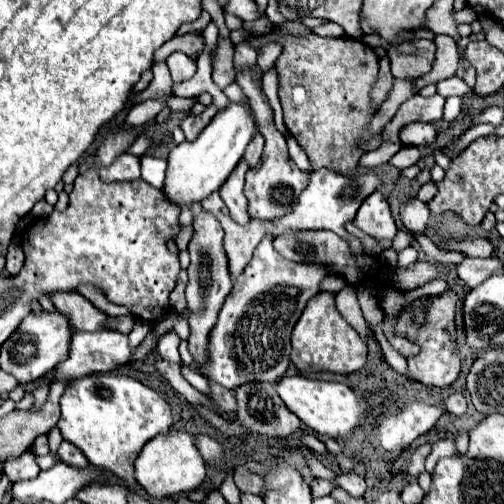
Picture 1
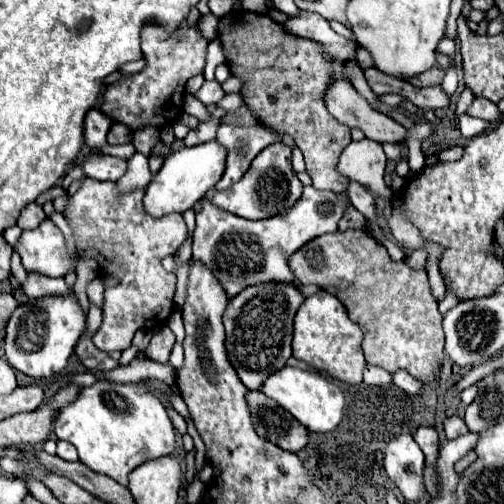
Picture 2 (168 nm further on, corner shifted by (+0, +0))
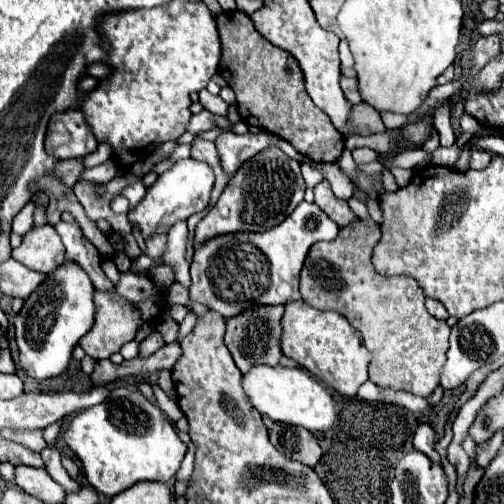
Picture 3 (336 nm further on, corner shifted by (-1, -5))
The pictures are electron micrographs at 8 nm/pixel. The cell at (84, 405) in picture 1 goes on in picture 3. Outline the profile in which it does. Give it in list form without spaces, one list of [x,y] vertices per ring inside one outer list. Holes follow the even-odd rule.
[[[115,387],[103,403],[71,417],[61,437],[81,459],[87,481],[107,497],[115,497],[137,481],[167,483],[175,477],[187,453],[187,447],[177,437],[173,425],[163,417],[163,411],[139,391],[127,387]],[[141,415],[147,417],[147,423],[141,423],[139,427]]]

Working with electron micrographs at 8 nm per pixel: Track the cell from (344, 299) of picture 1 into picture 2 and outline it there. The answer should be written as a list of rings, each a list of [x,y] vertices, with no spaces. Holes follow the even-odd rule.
[[[366,364],[364,368],[364,384],[368,386],[392,386],[392,376],[388,372],[384,372],[382,368],[376,368],[372,364]]]

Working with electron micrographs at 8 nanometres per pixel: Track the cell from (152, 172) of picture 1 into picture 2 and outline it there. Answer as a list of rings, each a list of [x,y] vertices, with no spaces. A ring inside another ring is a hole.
[[[136,152],[130,160],[128,160],[128,170],[126,170],[126,174],[116,182],[118,184],[118,190],[122,192],[122,194],[126,194],[128,190],[132,192],[132,190],[136,190],[136,188],[146,188],[148,184],[150,184],[150,180],[152,180],[152,172],[150,172],[150,168],[148,168],[148,158],[144,156],[144,154],[140,154],[140,152]]]

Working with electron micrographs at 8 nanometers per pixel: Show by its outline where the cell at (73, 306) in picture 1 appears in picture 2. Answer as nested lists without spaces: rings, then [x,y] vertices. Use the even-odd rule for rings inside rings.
[[[28,272],[28,278],[22,284],[22,290],[28,298],[38,298],[46,294],[66,294],[70,288],[66,286],[64,278],[48,278],[38,272]]]

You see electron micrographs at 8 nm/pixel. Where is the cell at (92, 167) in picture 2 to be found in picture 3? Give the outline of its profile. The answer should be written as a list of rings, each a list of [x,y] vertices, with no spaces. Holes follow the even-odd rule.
[[[65,159],[65,161],[57,161],[55,165],[55,175],[69,187],[73,187],[81,179],[83,171],[85,171],[83,159]]]

